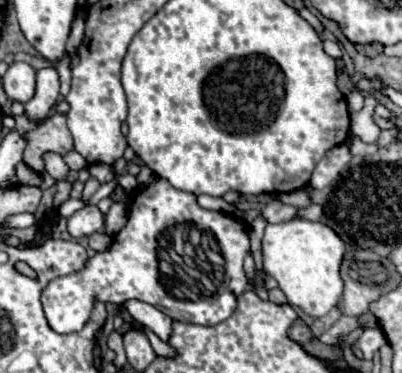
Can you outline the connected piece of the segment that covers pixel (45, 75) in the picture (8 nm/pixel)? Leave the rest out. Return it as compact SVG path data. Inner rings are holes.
M43 68L37 72L37 92L25 104L25 112L31 122L43 122L51 108L59 102L59 76L55 68Z

